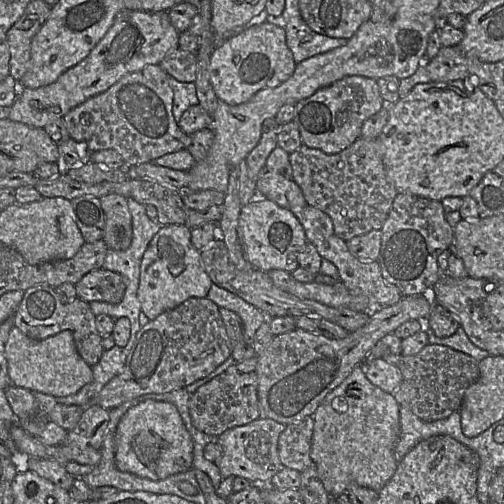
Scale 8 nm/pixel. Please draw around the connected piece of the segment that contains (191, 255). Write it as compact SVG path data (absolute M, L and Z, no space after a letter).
M185 224L163 225L150 241L140 265L138 299L149 320L171 310L189 298L204 298L213 284L203 268L200 251L191 243L191 229Z

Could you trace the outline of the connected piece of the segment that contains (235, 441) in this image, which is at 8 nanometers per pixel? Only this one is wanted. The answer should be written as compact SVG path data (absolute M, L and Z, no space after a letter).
M258 418L248 424L226 430L217 437L222 455L218 467L222 478L243 477L256 485L268 485L283 465L278 454L278 441L286 425L270 418Z

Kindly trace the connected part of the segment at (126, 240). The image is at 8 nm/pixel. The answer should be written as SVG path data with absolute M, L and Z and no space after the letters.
M114 193L104 195L99 200L105 214L103 241L109 249L127 249L133 237L127 198Z

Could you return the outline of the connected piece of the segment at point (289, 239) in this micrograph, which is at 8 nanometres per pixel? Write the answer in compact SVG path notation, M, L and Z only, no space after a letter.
M255 198L241 207L239 226L247 259L254 268L264 272L284 270L291 273L299 267L298 254L307 245L307 238L303 226L291 211L271 200Z

